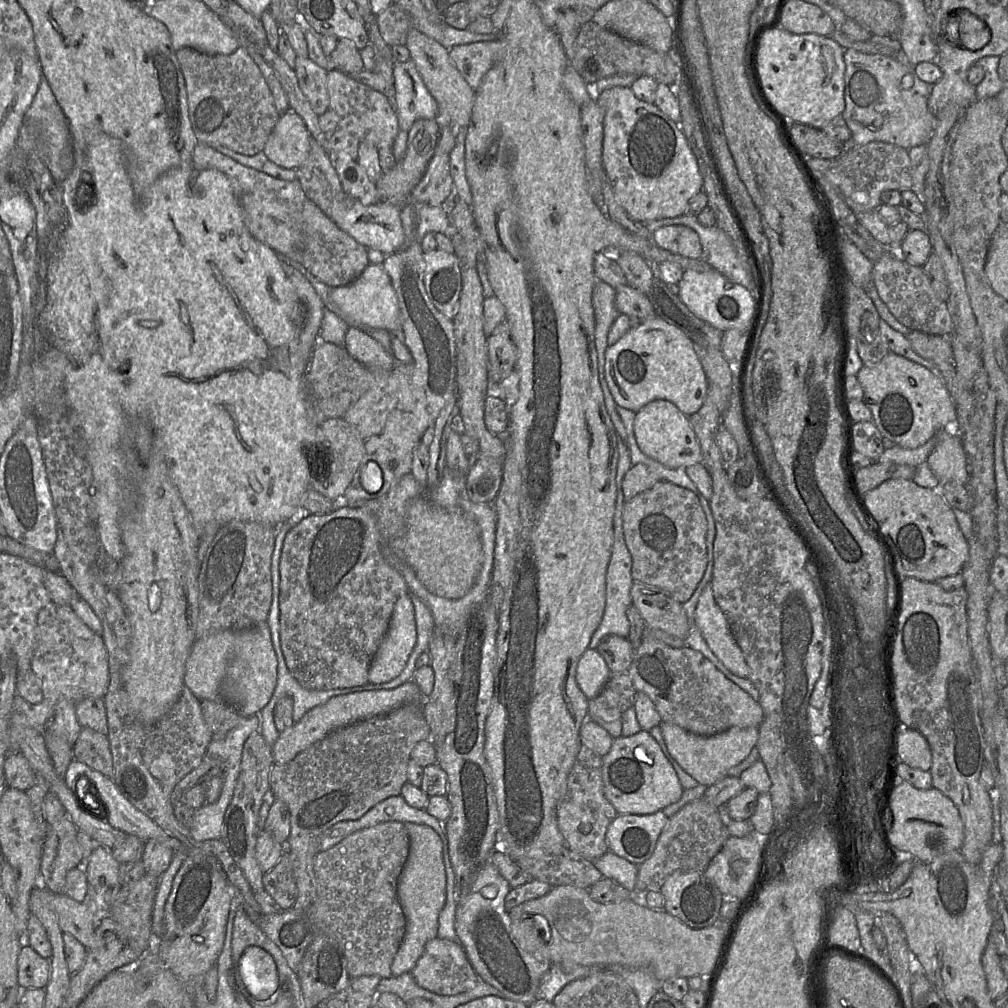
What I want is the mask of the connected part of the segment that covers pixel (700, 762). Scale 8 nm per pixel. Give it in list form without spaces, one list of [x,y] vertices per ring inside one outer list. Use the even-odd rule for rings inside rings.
[[[662,722],[660,726],[672,757],[699,784],[707,787],[728,776],[731,768],[748,757],[759,738],[759,727],[742,728],[735,726],[720,734],[706,737],[696,735],[668,722]]]

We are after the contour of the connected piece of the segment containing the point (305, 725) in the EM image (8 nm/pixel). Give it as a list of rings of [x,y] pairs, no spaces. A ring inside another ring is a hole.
[[[407,681],[393,689],[381,689],[349,693],[335,696],[326,703],[309,710],[297,723],[279,733],[271,747],[274,764],[283,765],[293,760],[300,752],[306,750],[317,741],[322,740],[335,729],[384,715],[409,703],[423,703],[425,700],[419,686],[414,681]]]

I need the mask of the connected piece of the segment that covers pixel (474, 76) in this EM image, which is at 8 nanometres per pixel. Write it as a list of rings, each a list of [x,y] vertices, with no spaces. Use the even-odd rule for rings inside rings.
[[[496,39],[455,45],[449,49],[450,58],[469,86],[477,90],[492,67],[499,44]]]

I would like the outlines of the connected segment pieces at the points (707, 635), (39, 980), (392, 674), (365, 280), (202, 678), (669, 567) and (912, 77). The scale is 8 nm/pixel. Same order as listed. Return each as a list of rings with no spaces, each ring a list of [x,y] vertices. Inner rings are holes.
[[[711,581],[699,597],[695,622],[707,645],[723,665],[736,676],[748,679],[749,666],[724,613],[714,599]]]
[[[23,946],[17,959],[18,985],[24,990],[44,989],[50,978],[51,960],[41,957],[30,946]]]
[[[406,593],[395,603],[388,631],[369,668],[369,683],[382,684],[397,677],[405,668],[416,641],[414,606],[410,593]]]
[[[369,264],[353,282],[330,287],[329,299],[336,307],[337,316],[347,324],[362,330],[368,328],[393,331],[401,329],[401,320],[396,292],[383,264]]]
[[[267,622],[247,630],[215,631],[196,639],[185,664],[185,687],[199,700],[216,700],[219,697],[219,686],[226,676],[229,678],[229,686],[232,686],[231,704],[240,715],[249,717],[259,713],[266,706],[277,680],[277,659]]]
[[[659,481],[652,488],[637,494],[627,502],[624,502],[622,519],[625,543],[632,556],[633,581],[661,588],[662,590],[668,592],[669,595],[680,604],[687,602],[701,581],[708,562],[706,546],[707,521],[697,496],[690,490],[674,485],[668,481]]]
[[[853,48],[844,50],[846,65],[844,79],[845,109],[841,115],[851,131],[850,140],[844,142],[844,151],[878,141],[891,143],[906,150],[927,145],[935,130],[935,116],[930,111],[928,101],[932,86],[921,80],[915,73],[915,65],[902,58],[882,54],[867,54]]]

